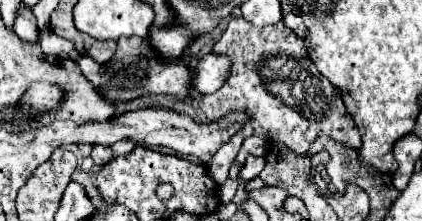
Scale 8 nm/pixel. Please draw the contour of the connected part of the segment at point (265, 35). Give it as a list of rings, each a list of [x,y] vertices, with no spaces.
[[[237,17],[213,45],[213,53],[229,57],[231,69],[225,85],[219,91],[201,97],[201,111],[209,121],[221,119],[231,111],[245,111],[245,115],[249,115],[247,125],[233,135],[229,143],[221,145],[209,163],[209,175],[219,185],[225,183],[227,167],[235,161],[241,143],[251,135],[259,135],[265,141],[285,143],[297,155],[305,155],[309,145],[321,133],[351,149],[361,147],[359,129],[345,111],[341,97],[309,59],[303,39],[285,27],[283,21],[269,27],[253,27],[253,23]]]

